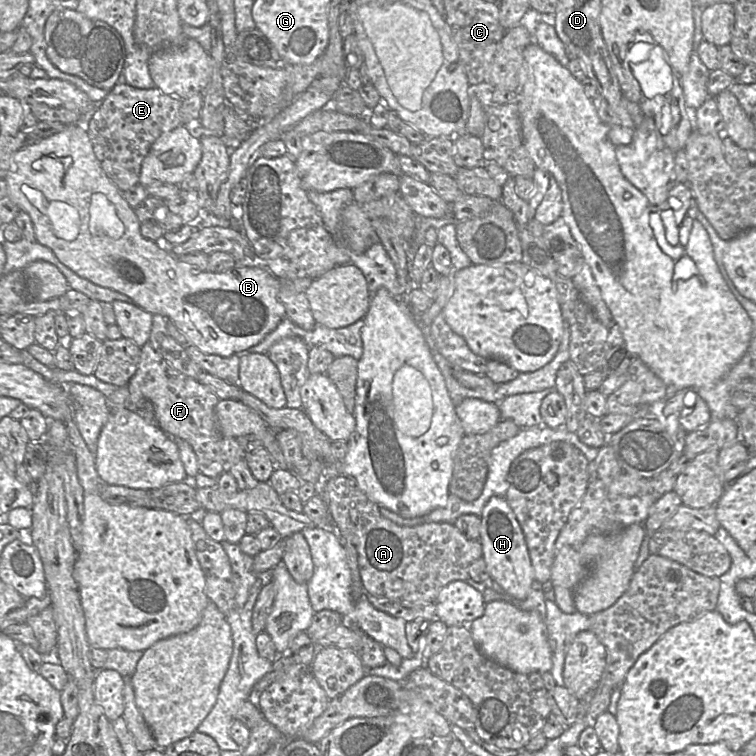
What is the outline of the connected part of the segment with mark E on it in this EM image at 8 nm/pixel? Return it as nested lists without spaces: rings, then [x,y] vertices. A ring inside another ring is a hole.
[[[116,84],[107,97],[96,105],[94,113],[83,123],[103,171],[121,192],[139,184],[141,165],[151,145],[162,134],[183,125],[179,115],[181,105],[182,100],[166,95],[158,88],[138,89],[128,84]]]

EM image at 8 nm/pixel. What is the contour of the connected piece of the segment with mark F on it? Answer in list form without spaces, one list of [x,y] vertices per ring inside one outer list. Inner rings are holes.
[[[148,341],[140,348],[140,360],[127,385],[130,402],[148,399],[154,406],[155,423],[172,438],[180,438],[194,450],[199,472],[218,479],[225,471],[221,456],[222,434],[216,420],[218,396],[206,385],[175,370]]]

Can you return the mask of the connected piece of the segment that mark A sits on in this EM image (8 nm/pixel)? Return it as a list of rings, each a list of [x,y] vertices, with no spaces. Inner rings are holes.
[[[339,475],[326,481],[325,485],[331,524],[342,540],[348,540],[355,546],[360,576],[368,595],[395,601],[434,603],[440,590],[448,583],[470,578],[469,566],[482,557],[480,541],[467,539],[453,524],[430,522],[416,526],[397,525],[381,514],[380,507],[349,476]]]

